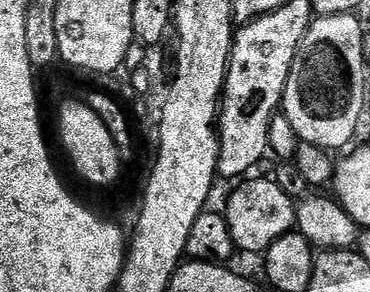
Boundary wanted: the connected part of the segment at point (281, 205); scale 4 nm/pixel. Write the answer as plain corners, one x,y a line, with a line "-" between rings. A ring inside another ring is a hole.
267,176
244,179
240,185
228,197
228,209
226,216
230,235
234,239
237,250
243,253
257,253
263,255
268,248
282,235
293,232
296,229
296,206
297,202
278,185
273,179

